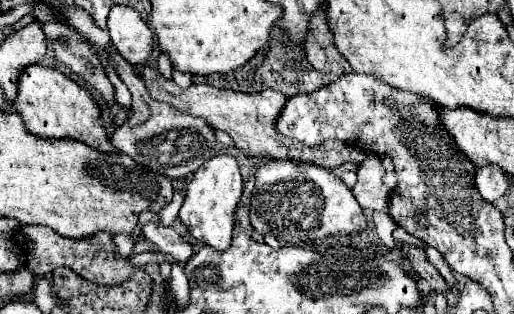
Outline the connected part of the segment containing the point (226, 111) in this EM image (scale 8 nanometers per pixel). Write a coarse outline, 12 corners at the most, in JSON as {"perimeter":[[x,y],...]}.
{"perimeter":[[138,69],[152,99],[226,131],[248,157],[300,159],[333,170],[362,149],[304,145],[276,131],[288,97],[210,85],[178,87]]}

